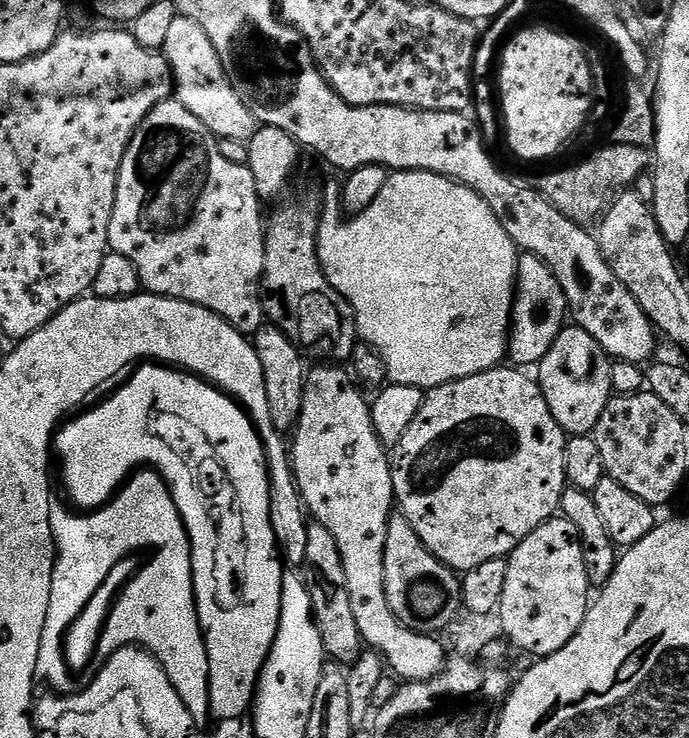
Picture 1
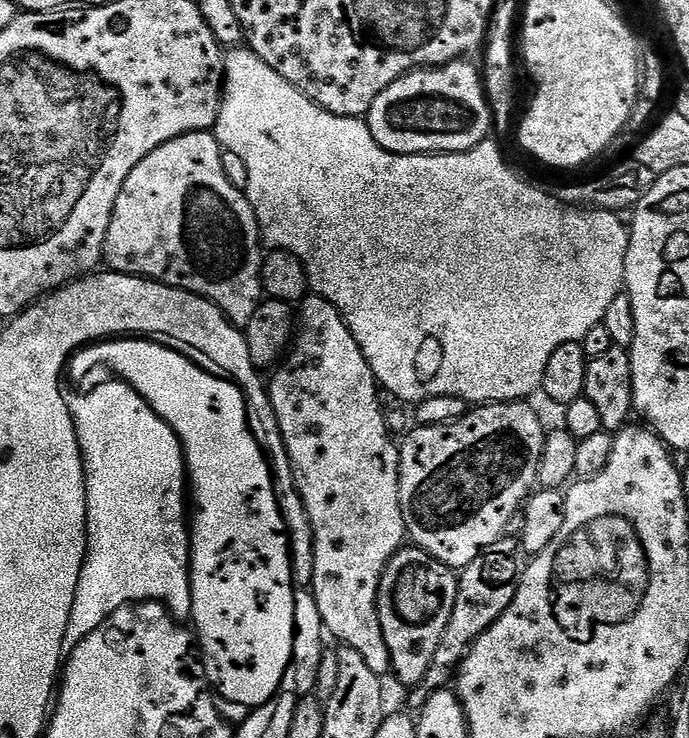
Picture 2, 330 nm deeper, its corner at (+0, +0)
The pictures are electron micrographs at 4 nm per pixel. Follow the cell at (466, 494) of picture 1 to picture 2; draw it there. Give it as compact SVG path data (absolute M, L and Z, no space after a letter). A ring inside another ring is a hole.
M505 402L502 404L481 404L473 407L462 418L449 424L426 424L416 426L400 444L400 500L404 503L407 516L406 532L411 543L424 552L430 553L438 562L453 570L463 570L470 562L474 562L483 552L487 552L505 535L508 523L517 519L518 513L525 507L529 496L533 495L540 478L540 464L543 462L546 429L540 416L528 402Z

